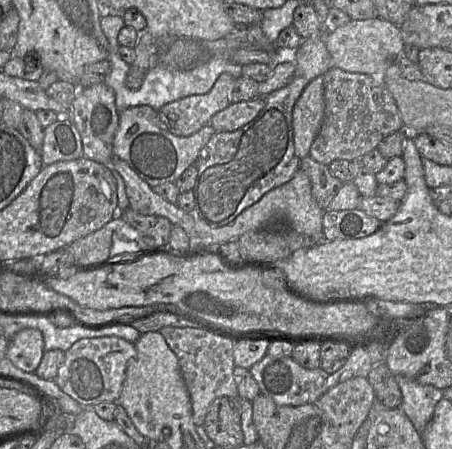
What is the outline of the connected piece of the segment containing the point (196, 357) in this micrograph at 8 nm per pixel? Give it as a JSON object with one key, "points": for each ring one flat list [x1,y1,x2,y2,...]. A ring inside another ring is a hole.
{"points":[[165,326,159,330,179,361,179,367,188,389,193,421,202,426,211,402,217,397,237,397,238,390,233,377,234,342,201,328]]}

